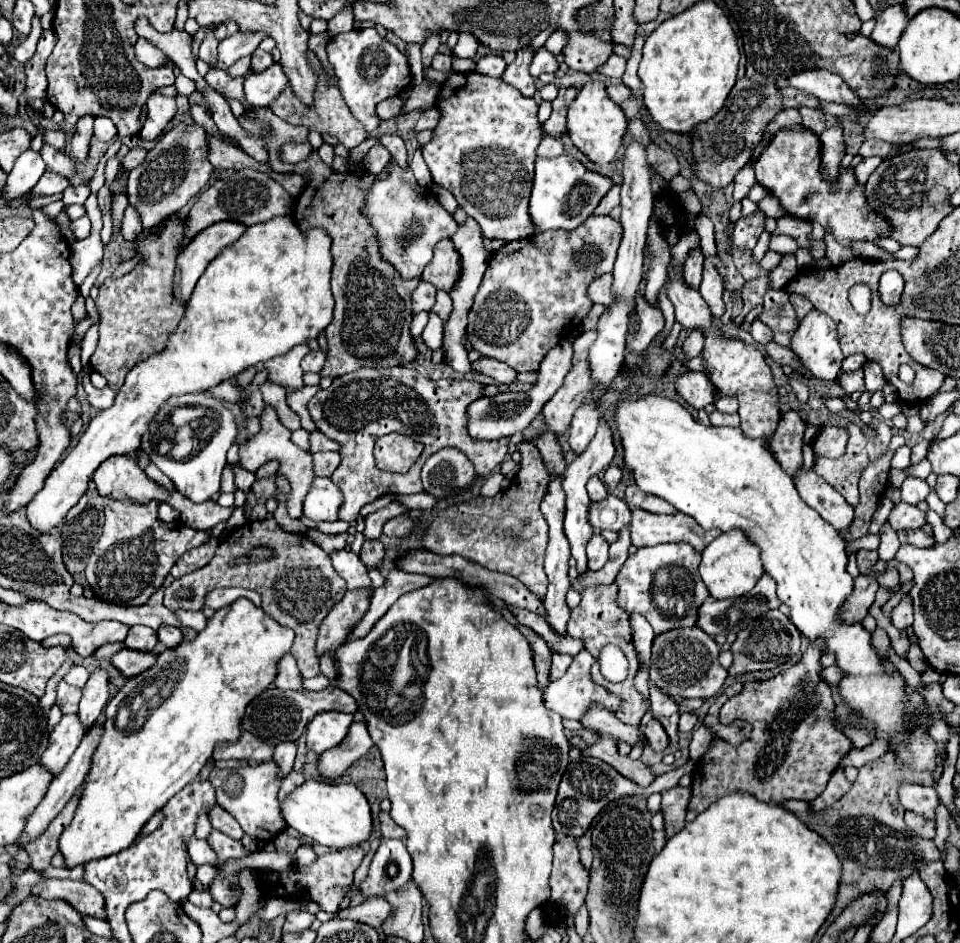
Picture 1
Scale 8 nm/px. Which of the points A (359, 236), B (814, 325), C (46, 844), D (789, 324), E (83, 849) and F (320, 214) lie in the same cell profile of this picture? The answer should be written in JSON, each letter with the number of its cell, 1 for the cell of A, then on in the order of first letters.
{"A":1,"B":2,"C":3,"D":4,"E":5,"F":1}

